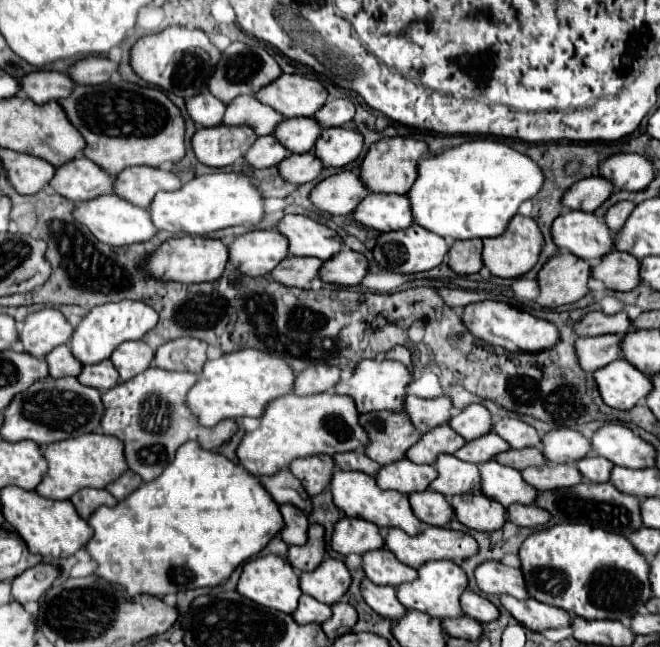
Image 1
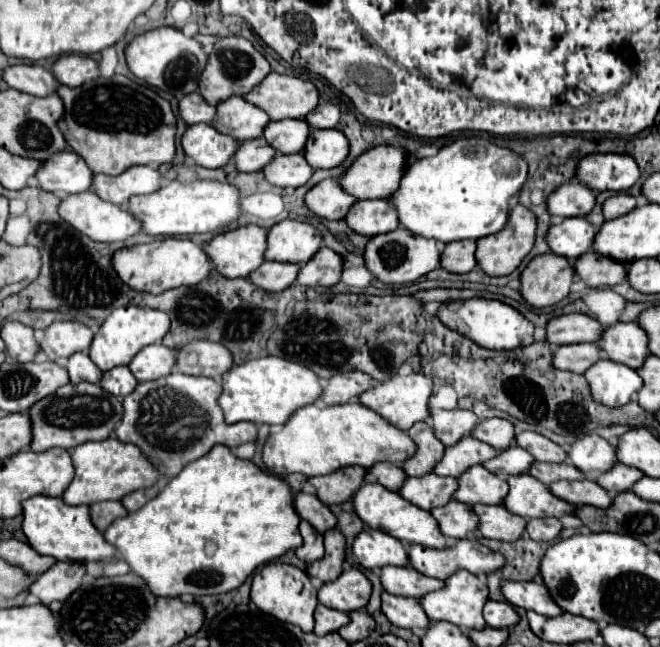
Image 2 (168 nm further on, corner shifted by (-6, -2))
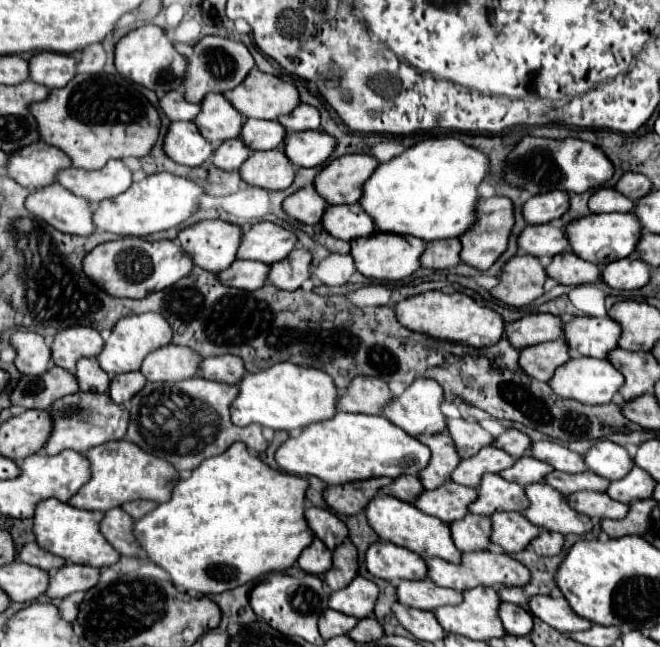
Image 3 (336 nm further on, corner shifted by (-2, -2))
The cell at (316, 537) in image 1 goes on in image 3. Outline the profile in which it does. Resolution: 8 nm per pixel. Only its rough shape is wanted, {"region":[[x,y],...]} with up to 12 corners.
{"region":[[350,540],[334,550],[324,582],[342,590],[358,574],[358,550]]}

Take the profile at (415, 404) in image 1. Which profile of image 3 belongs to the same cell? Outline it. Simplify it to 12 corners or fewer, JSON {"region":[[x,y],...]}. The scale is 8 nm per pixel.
{"region":[[448,420],[458,454],[470,458],[494,444],[474,420]]}

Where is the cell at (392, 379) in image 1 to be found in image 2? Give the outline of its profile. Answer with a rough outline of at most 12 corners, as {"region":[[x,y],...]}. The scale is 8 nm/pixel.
{"region":[[394,374],[360,402],[406,432],[426,420],[432,380]]}

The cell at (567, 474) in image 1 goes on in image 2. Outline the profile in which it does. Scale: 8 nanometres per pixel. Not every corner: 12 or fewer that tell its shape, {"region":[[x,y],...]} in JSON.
{"region":[[594,480],[552,482],[550,492],[570,504],[610,506]]}

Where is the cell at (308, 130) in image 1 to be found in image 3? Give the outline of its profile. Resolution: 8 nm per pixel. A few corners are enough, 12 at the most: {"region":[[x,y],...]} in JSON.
{"region":[[244,120],[240,140],[250,150],[282,146],[286,130],[278,122]]}

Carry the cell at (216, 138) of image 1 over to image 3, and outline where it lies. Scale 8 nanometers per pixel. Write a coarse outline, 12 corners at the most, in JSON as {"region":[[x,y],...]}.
{"region":[[172,122],[164,152],[200,166],[214,146],[192,122]]}

